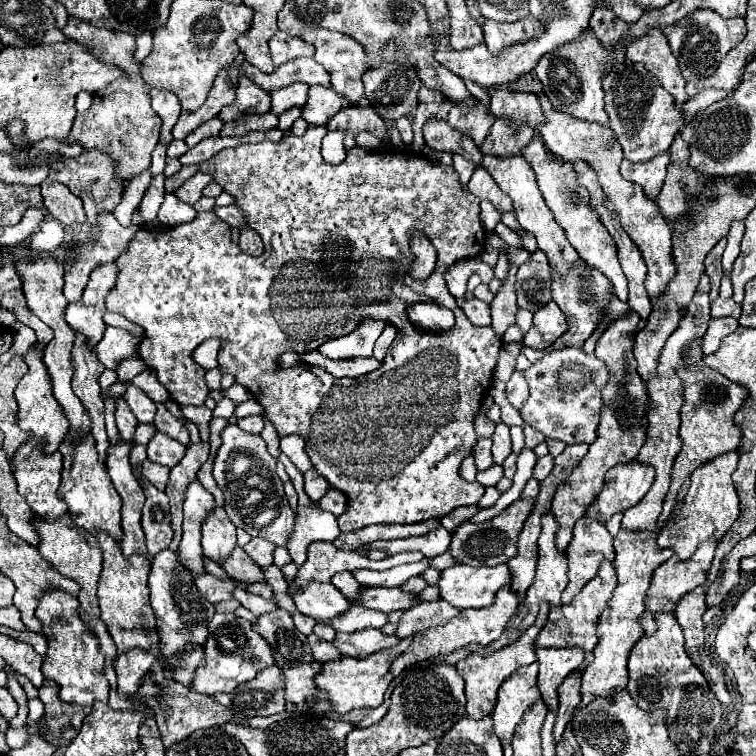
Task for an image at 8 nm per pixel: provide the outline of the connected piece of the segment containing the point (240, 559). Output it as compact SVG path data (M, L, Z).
M235 547L231 551L231 555L227 559L221 561L221 567L239 583L257 583L257 581L265 581L261 569L249 561L249 557L245 555L245 551L241 547Z

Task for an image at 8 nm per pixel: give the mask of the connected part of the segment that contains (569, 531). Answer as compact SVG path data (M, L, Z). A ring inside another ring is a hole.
M605 405L605 409L601 411L601 423L597 427L597 441L591 443L589 453L581 459L581 463L573 469L573 473L569 475L569 481L565 481L565 485L561 485L551 501L551 513L559 525L557 533L555 533L555 545L559 551L565 551L571 537L573 537L573 525L577 523L577 519L581 519L587 513L587 507L593 505L597 493L603 491L605 487L605 473L611 467L617 465L627 465L631 461L635 461L639 449L645 443L645 433L641 433L641 429L633 429L633 433L625 433L625 429L621 429L621 425L617 425L617 417L613 417L613 409L609 409Z

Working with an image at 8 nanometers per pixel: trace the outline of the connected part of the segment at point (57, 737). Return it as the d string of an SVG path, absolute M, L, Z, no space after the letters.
M45 681L39 689L39 699L45 705L45 735L43 739L55 745L57 749L65 749L79 733L81 723L87 715L87 709L77 709L77 705L65 705L57 697L57 685Z

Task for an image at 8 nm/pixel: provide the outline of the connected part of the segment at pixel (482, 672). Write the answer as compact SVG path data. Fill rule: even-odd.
M543 603L541 609L539 609L539 615L537 615L537 621L525 631L525 635L521 635L513 645L509 645L509 649L503 649L501 653L493 653L489 657L479 657L479 655L469 655L467 659L459 661L457 663L457 673L463 677L465 681L465 697L467 697L467 717L471 719L481 719L485 715L489 715L495 707L495 701L497 701L497 691L501 687L501 683L513 675L519 667L525 667L529 663L535 661L535 649L533 649L533 641L537 639L539 631L541 631L541 625L545 625L545 617L549 613L549 605Z

